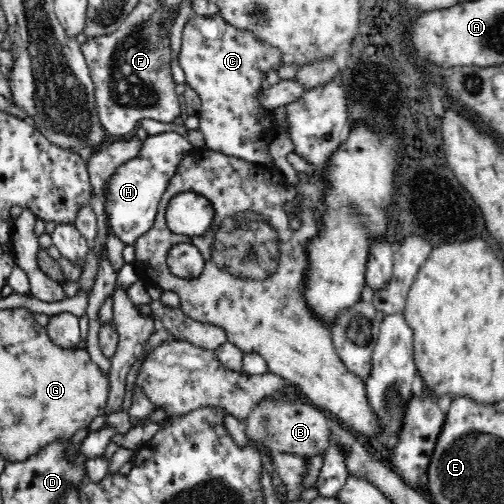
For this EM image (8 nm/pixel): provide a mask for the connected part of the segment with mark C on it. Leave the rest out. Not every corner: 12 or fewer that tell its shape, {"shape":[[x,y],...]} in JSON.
{"shape":[[192,14],[178,60],[209,150],[269,166],[256,96],[280,51]]}

